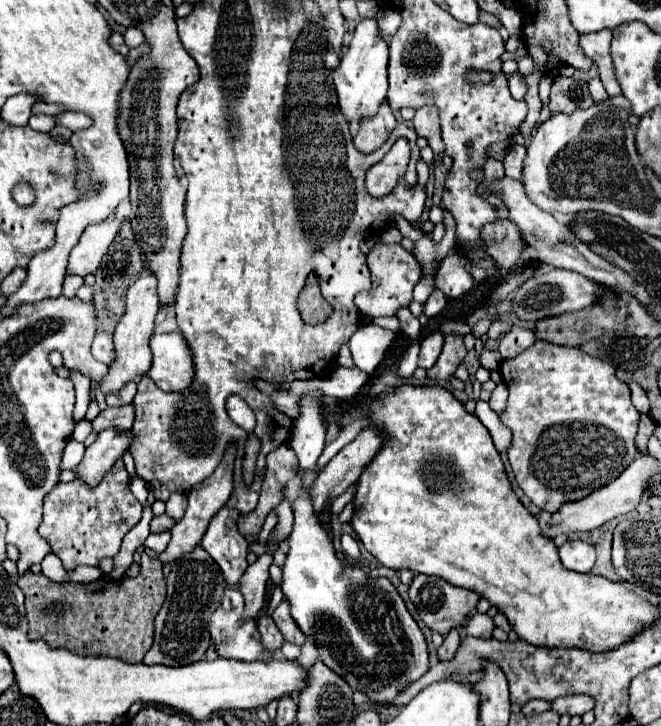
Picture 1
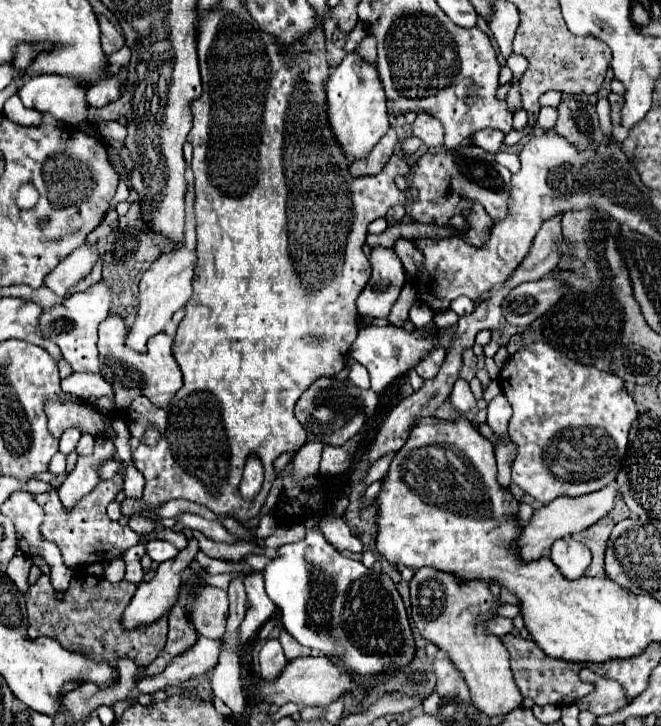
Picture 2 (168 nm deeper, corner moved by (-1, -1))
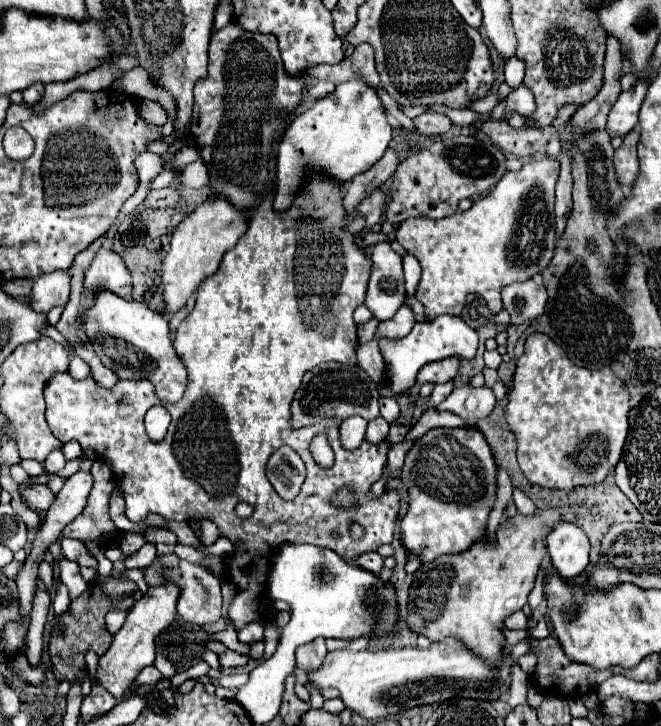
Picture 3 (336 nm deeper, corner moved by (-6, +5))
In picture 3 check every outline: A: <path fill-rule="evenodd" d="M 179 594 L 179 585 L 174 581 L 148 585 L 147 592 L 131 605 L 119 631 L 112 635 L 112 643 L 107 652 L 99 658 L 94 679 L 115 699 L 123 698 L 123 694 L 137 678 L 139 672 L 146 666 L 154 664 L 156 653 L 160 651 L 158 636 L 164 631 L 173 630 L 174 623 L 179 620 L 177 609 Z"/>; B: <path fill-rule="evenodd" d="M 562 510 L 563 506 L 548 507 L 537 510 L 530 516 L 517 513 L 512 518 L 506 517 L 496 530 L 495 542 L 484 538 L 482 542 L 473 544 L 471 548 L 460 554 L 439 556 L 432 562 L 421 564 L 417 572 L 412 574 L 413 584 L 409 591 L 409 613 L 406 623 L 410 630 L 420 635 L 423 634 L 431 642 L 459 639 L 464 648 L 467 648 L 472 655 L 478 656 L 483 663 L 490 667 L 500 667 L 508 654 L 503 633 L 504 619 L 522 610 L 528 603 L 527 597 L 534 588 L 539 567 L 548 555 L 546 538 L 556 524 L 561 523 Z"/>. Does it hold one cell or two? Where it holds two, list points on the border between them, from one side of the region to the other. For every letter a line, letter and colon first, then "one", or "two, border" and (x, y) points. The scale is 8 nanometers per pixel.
A: one
B: one

